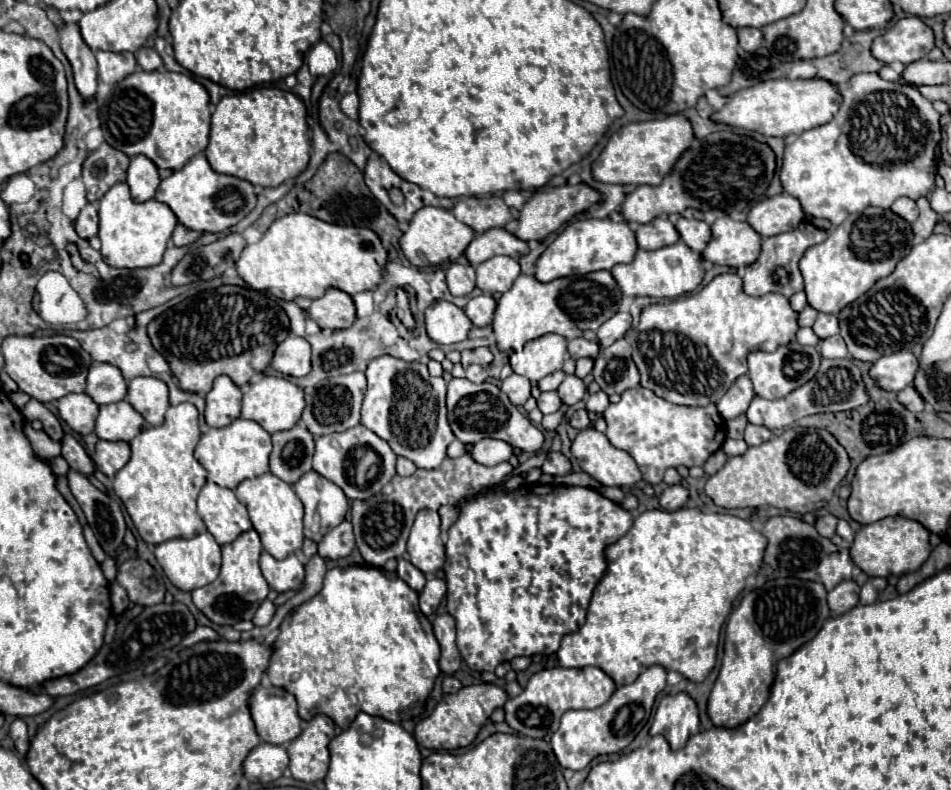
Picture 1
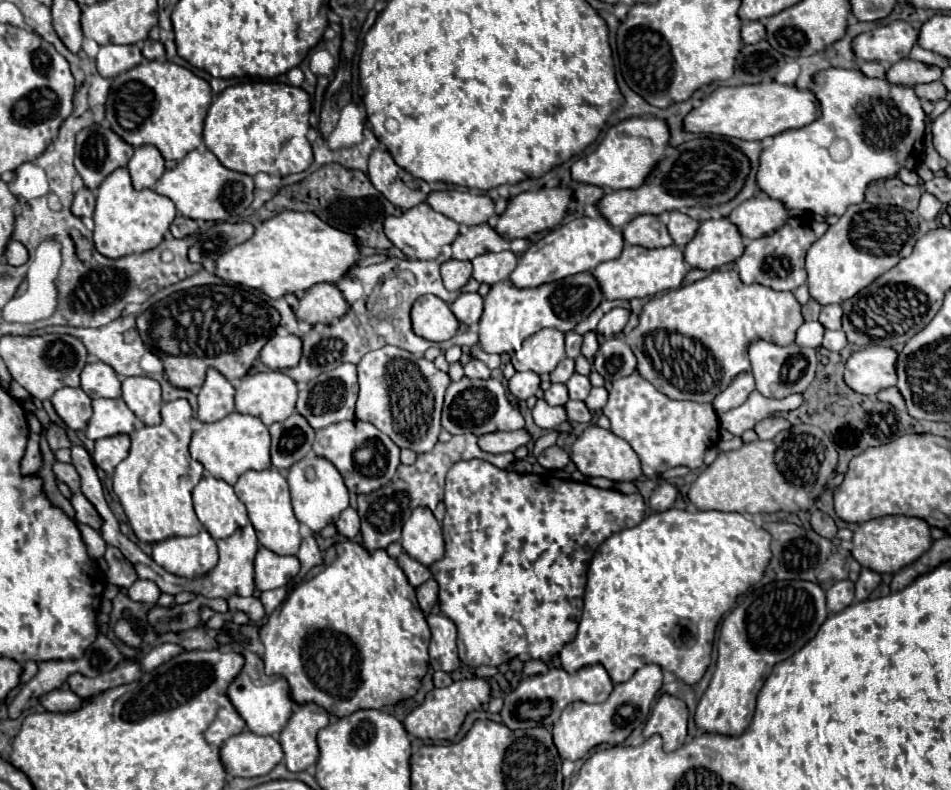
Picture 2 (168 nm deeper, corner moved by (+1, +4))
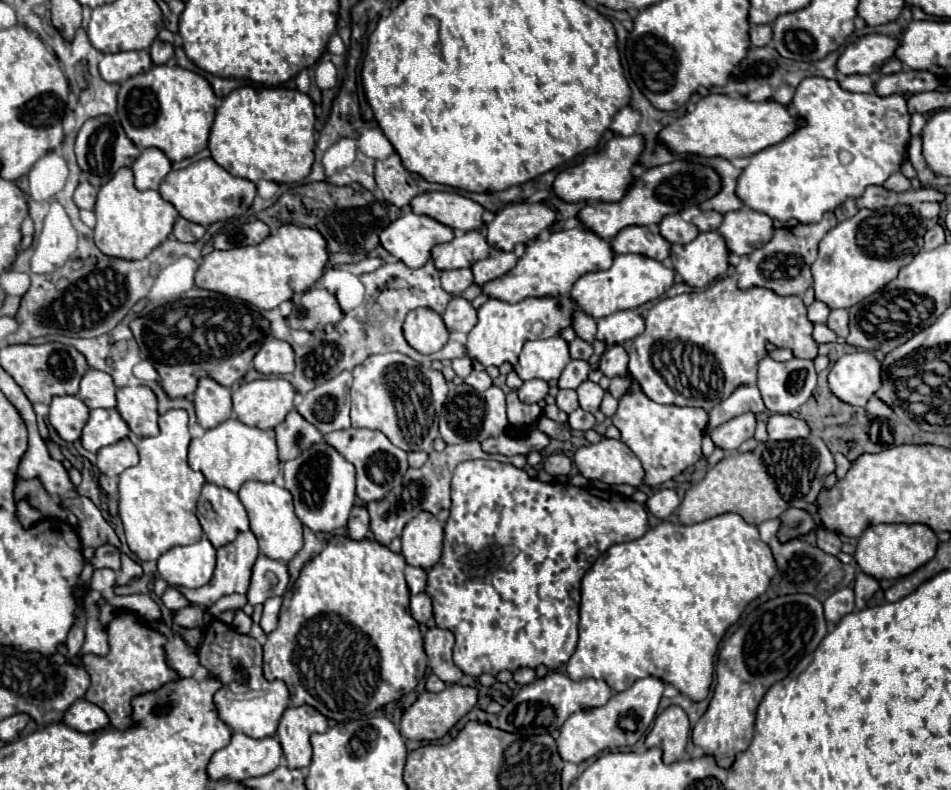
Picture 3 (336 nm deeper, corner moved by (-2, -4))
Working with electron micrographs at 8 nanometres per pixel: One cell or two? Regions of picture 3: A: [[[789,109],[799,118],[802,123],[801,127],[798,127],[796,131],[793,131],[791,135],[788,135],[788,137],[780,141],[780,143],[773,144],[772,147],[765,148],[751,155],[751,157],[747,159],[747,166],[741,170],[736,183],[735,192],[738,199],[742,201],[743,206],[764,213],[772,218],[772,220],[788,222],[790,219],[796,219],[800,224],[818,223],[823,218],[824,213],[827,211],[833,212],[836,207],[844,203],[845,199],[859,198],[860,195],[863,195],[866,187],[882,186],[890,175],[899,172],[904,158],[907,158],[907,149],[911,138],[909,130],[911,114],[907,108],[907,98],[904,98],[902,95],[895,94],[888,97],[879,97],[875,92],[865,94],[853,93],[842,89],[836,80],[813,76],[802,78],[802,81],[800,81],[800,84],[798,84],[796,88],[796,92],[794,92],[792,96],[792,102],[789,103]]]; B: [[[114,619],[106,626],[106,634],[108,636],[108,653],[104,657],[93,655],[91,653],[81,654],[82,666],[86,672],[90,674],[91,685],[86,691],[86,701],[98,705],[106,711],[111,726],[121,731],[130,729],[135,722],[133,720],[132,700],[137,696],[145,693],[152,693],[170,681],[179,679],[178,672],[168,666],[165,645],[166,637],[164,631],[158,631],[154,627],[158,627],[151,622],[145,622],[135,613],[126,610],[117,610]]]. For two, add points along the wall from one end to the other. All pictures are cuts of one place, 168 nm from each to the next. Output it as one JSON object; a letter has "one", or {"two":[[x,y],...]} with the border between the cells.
{"A":"one","B":"one"}

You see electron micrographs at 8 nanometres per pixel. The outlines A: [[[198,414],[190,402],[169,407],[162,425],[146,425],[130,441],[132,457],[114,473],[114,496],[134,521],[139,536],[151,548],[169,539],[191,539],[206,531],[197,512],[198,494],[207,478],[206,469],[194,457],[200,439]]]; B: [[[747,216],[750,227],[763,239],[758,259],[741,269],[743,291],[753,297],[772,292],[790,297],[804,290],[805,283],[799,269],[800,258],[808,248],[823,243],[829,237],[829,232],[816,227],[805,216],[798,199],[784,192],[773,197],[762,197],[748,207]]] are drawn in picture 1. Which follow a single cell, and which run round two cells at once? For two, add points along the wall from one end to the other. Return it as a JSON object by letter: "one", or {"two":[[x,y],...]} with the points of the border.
{"A":"one","B":{"two":[[806,218],[791,230],[763,238]]}}

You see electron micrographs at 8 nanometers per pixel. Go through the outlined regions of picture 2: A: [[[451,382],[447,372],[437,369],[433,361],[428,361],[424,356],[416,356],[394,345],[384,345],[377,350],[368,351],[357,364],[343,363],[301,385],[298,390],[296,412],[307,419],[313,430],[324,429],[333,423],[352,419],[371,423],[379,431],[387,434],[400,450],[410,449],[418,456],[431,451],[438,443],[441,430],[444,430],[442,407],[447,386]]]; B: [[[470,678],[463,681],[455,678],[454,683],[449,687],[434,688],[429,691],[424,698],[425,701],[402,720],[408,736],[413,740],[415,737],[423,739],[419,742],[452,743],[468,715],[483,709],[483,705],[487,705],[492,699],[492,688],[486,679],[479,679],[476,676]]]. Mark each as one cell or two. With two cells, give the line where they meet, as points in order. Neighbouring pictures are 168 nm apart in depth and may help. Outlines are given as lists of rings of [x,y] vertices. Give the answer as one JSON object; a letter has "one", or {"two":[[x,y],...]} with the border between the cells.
{"A":{"two":[[356,364],[357,397],[354,408],[354,416],[356,418]]},"B":"one"}

